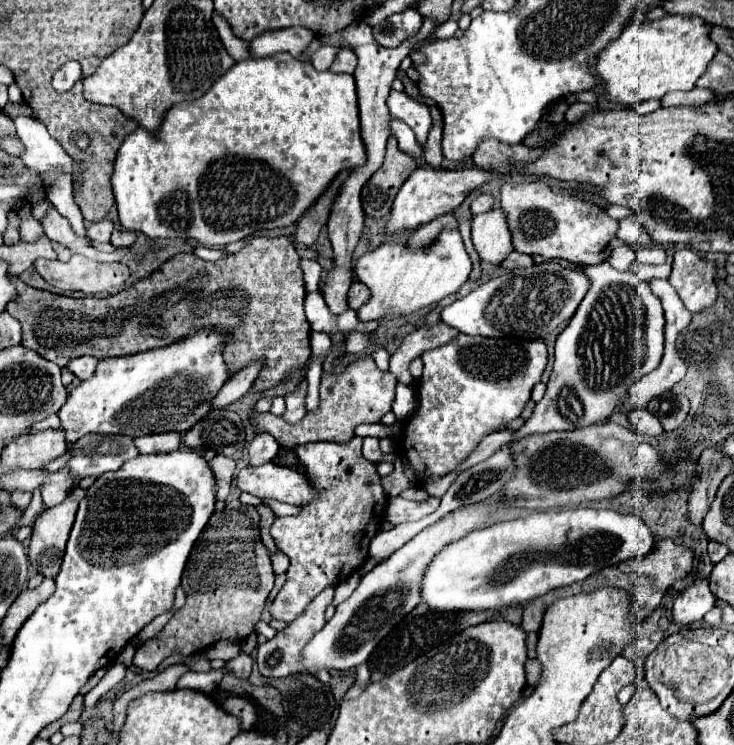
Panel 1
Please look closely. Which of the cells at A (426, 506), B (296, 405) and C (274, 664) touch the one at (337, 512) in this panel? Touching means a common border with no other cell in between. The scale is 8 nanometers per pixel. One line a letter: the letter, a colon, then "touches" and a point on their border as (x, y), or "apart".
A: touches (385, 507)
B: apart
C: touches (310, 602)

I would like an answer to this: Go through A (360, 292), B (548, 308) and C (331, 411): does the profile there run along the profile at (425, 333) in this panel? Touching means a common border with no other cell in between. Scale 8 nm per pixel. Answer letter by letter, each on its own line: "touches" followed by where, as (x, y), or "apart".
A: apart
B: touches (451, 326)
C: touches (394, 375)

